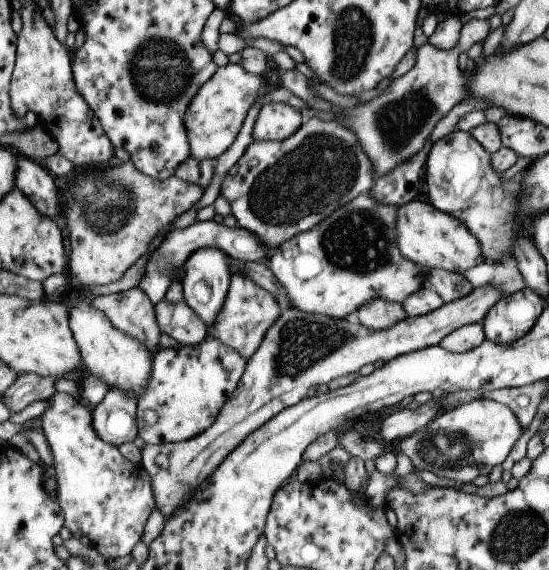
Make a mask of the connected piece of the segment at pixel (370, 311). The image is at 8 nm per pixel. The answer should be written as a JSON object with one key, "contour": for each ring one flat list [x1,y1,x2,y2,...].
{"contour":[[378,298,363,304,353,312,353,319,372,330,383,330,403,321,407,316,401,303]]}

